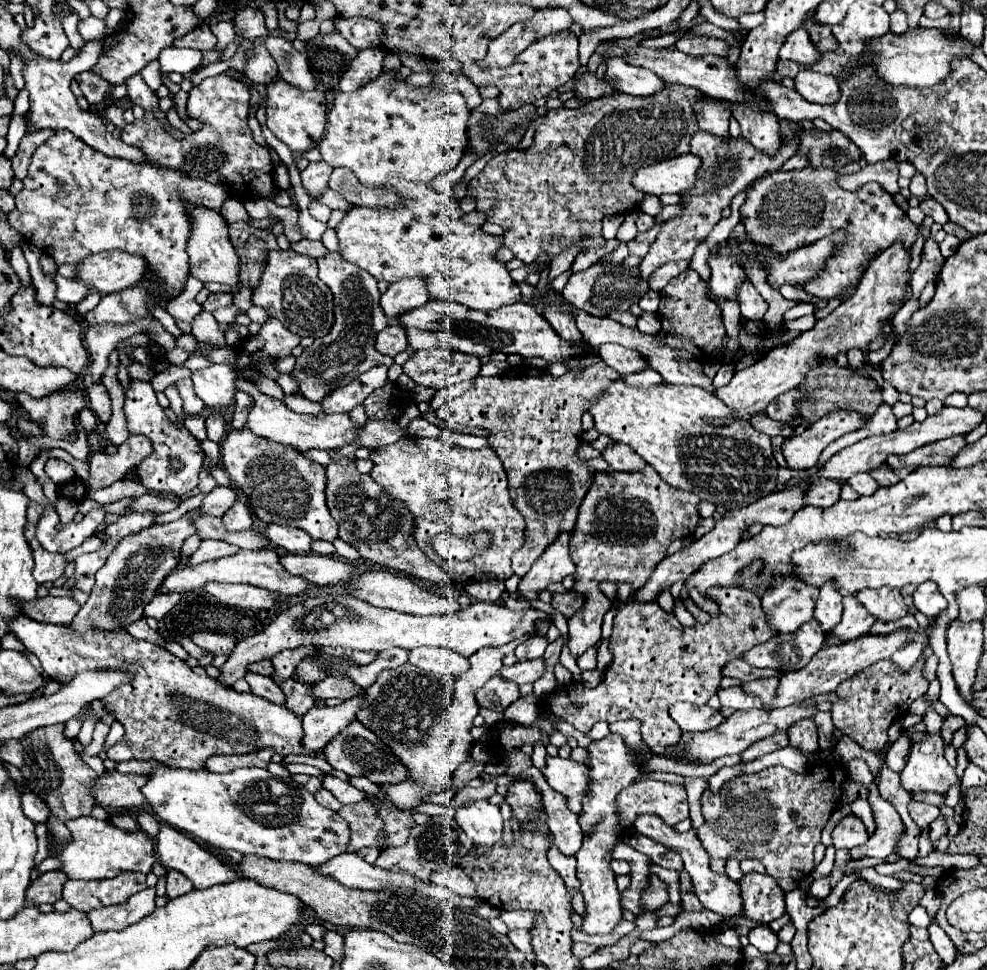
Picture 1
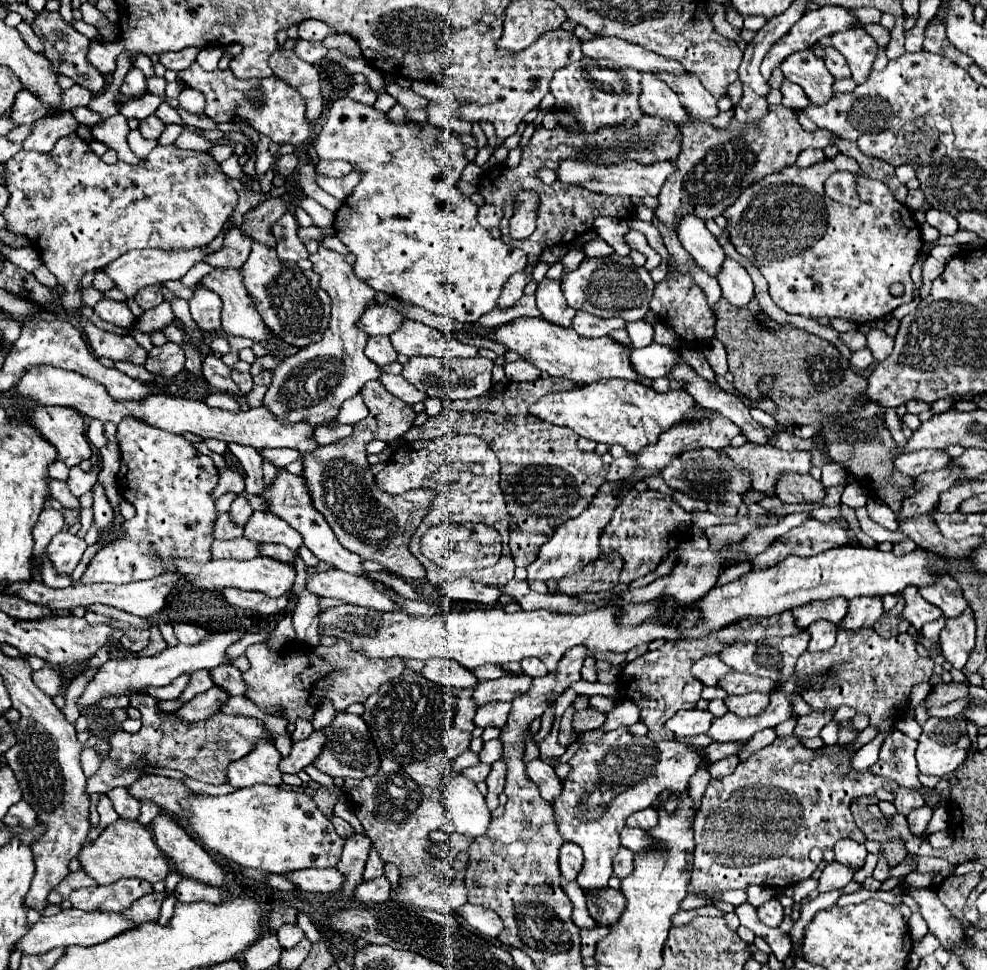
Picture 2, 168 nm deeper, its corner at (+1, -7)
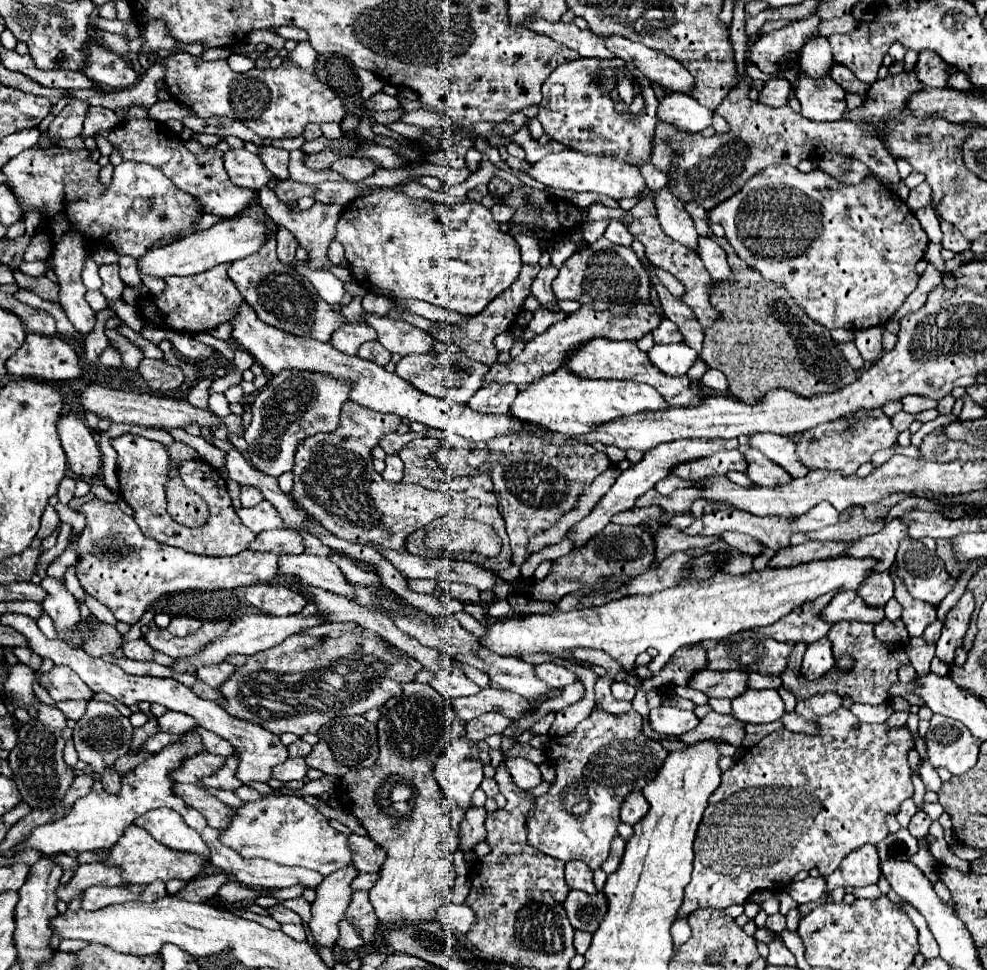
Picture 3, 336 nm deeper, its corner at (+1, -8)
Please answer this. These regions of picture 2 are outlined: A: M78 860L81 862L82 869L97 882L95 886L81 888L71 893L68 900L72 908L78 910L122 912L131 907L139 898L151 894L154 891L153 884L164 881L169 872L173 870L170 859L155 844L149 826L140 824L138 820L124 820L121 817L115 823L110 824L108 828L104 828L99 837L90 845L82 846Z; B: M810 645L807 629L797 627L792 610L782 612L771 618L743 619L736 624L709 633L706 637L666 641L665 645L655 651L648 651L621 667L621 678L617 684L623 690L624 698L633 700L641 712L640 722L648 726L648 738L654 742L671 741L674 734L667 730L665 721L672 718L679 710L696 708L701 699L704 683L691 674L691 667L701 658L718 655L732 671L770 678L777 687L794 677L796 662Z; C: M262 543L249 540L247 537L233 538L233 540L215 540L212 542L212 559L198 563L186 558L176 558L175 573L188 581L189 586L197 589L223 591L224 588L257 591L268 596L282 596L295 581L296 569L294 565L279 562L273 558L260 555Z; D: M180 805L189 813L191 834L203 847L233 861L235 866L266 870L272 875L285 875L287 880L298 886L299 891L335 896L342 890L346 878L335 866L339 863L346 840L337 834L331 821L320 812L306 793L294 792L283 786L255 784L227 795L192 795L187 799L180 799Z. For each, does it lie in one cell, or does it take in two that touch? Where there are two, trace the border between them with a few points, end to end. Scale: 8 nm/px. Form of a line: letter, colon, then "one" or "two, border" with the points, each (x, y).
A: two, border (152, 884), (138, 877), (125, 877), (110, 884), (97, 885)
B: two, border (801, 631), (783, 636), (767, 637), (757, 641), (736, 640), (728, 644), (718, 655)
C: two, border (260, 555), (251, 559), (212, 559)
D: two, border (334, 867), (307, 867), (293, 869), (283, 874)

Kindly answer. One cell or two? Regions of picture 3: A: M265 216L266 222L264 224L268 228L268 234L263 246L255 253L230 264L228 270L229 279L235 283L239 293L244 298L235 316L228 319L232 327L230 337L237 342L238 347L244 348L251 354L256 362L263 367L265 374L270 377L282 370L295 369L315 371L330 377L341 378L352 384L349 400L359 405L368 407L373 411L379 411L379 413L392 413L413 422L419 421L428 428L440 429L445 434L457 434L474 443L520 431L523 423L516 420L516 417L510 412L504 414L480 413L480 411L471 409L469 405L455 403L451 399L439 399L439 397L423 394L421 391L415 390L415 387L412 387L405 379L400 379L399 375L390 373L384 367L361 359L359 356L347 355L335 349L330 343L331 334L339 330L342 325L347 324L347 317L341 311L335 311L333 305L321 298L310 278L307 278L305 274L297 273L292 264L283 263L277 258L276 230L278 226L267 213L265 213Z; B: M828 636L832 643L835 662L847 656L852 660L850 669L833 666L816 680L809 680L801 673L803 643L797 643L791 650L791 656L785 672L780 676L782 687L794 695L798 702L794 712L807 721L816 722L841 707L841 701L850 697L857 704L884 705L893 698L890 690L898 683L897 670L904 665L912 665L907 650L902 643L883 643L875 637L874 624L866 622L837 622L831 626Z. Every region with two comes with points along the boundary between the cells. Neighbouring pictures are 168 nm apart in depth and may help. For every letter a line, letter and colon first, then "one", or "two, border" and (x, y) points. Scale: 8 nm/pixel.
A: two, border (244, 299), (254, 312), (268, 324), (287, 333), (314, 338), (317, 341), (329, 342)
B: two, border (841, 699), (835, 693), (824, 693), (815, 694), (798, 702)

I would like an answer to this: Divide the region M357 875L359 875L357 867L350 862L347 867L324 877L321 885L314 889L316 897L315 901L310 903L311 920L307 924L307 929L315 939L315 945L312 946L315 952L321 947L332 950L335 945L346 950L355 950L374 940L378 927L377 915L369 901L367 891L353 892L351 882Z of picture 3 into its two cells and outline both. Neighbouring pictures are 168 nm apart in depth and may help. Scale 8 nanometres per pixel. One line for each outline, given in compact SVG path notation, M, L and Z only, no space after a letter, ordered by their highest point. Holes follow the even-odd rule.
M350 862L347 867L330 873L316 887L315 901L310 903L311 920L307 924L315 945L315 952L321 947L333 949L339 938L339 923L344 919L345 910L351 904L353 888L351 882L359 875L357 867Z
M354 891L351 904L339 923L339 938L336 945L346 950L355 950L374 940L378 927L375 908L369 901L367 891Z

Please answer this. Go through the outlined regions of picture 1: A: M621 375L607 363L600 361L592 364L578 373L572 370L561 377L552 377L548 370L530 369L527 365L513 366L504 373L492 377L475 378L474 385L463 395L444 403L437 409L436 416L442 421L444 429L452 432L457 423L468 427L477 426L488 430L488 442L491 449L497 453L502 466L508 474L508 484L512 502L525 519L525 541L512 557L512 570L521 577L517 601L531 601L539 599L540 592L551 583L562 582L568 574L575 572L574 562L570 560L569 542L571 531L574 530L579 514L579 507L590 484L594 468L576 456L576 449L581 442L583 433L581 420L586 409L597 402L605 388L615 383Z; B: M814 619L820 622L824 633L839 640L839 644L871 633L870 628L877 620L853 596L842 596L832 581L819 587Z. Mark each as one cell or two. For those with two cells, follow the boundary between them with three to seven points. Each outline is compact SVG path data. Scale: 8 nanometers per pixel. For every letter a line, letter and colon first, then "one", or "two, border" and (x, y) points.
A: two, border (570, 532), (562, 532), (550, 543), (522, 577)
B: two, border (843, 596), (841, 599), (842, 612), (840, 619), (829, 634)

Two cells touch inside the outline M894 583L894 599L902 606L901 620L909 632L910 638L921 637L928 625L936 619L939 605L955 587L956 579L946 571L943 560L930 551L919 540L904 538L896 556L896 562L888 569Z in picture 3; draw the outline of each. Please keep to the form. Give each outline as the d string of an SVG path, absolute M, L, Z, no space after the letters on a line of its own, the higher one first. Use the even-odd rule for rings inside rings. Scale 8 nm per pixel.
M904 538L896 556L897 574L914 599L939 605L955 587L956 579L946 571L943 560L919 540Z
M898 563L888 569L892 583L894 583L894 599L902 606L901 620L909 632L910 638L921 637L928 625L936 619L937 609L931 604L914 599L905 582L897 574Z

